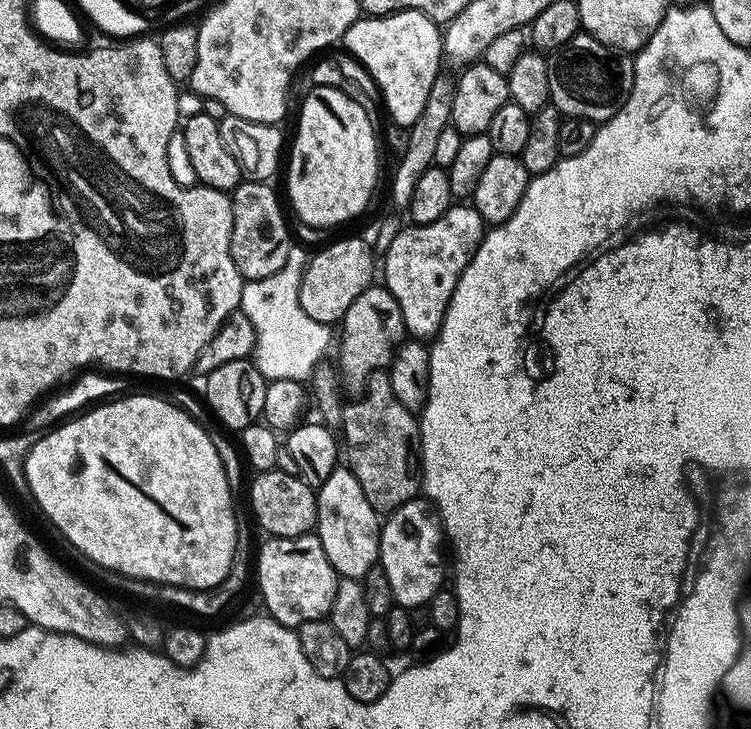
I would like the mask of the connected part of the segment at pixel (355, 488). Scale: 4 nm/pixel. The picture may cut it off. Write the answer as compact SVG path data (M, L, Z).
M337 466L315 489L316 493L316 527L314 535L322 542L322 550L326 550L326 558L330 558L330 566L334 566L337 577L346 580L360 580L367 577L380 559L381 513L377 512L370 502L366 502L366 494L362 494L362 486L358 486L358 478L354 478L352 469Z

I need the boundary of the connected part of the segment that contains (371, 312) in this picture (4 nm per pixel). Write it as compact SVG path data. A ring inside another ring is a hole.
M383 286L367 288L365 292L358 294L358 298L354 298L354 306L346 310L340 330L338 372L343 383L352 388L359 384L361 387L372 373L387 369L391 365L393 354L406 336L402 310Z

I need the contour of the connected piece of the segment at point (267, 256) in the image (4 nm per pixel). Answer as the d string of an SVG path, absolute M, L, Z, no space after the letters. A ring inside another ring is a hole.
M242 182L231 193L232 201L232 229L230 230L230 254L234 258L234 266L238 266L240 275L245 281L269 278L276 271L283 268L286 262L287 250L290 245L288 239L288 224L284 221L284 212L280 209L280 200L268 182Z

